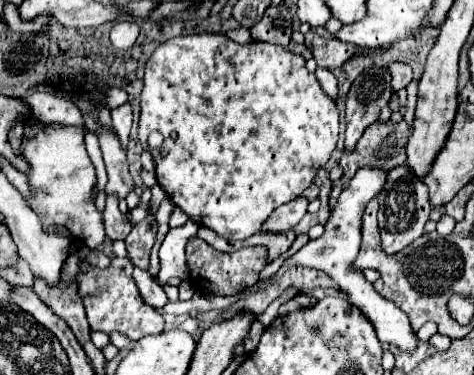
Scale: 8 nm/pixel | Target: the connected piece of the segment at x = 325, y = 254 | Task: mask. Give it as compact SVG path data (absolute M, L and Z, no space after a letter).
M362 167L356 171L356 175L352 177L348 189L344 189L340 193L340 197L336 199L328 219L326 219L326 231L322 233L322 237L318 237L316 241L308 241L298 253L294 253L290 259L286 259L286 263L282 265L282 269L278 271L278 277L282 277L284 271L296 267L296 265L302 265L302 267L314 267L314 269L320 269L324 273L330 273L330 277L340 285L340 291L346 295L348 303L356 309L360 309L368 321L372 323L372 327L376 329L376 335L380 341L386 341L406 353L412 353L416 351L418 347L418 335L416 331L412 331L410 327L410 321L408 321L408 315L398 309L392 301L384 299L376 289L374 285L364 277L362 271L358 269L352 269L358 253L360 253L360 241L362 241L362 215L364 215L364 207L366 203L376 197L382 189L386 181L386 171L382 169L374 169L374 167Z

